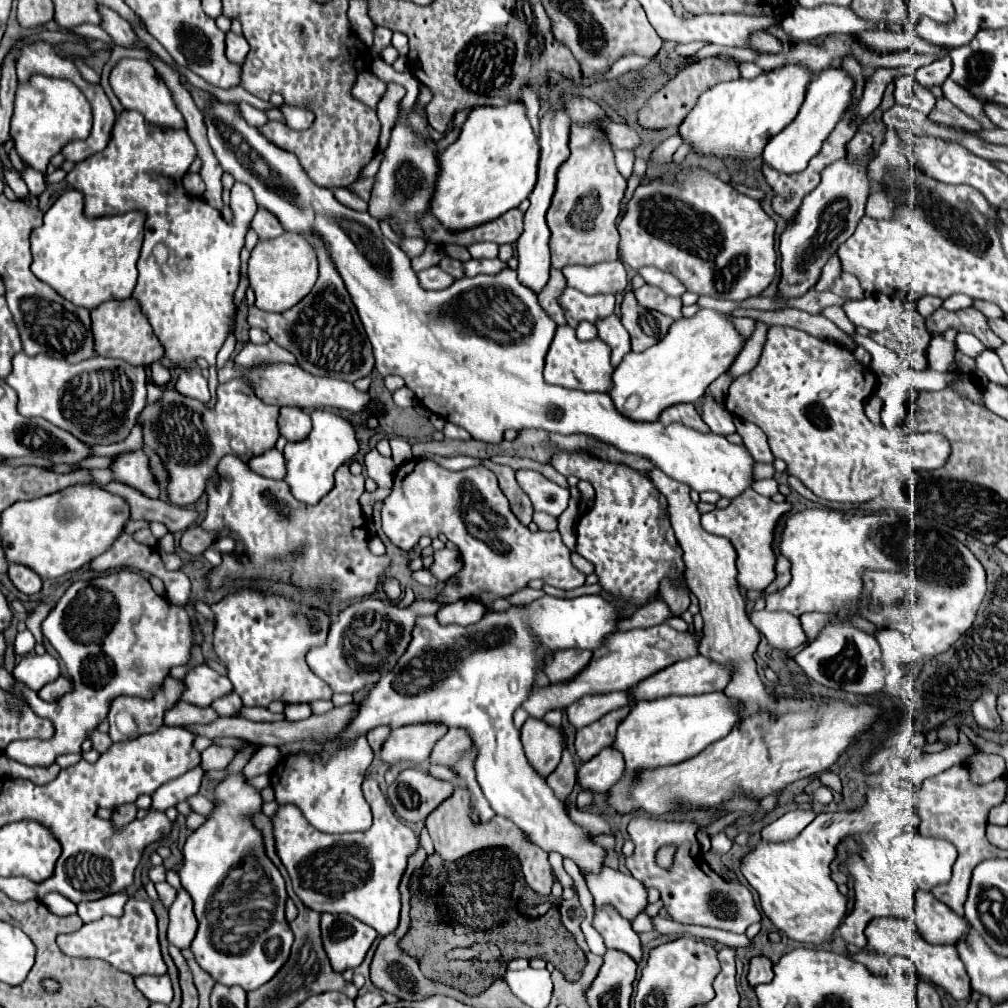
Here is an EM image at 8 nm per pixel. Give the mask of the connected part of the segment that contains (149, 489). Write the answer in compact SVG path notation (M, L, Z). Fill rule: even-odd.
M142 450L130 452L130 454L120 454L116 462L112 464L116 480L130 484L144 492L150 498L160 498L162 488L156 480L156 476L150 470L150 460Z

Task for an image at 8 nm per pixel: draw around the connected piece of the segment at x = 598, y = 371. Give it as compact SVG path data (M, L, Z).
M558 326L556 336L550 344L550 350L546 354L546 364L544 364L544 380L548 384L558 384L566 388L578 388L584 392L606 392L610 388L610 374L612 374L612 364L610 364L610 346L602 340L590 340L582 342L576 338L574 328Z

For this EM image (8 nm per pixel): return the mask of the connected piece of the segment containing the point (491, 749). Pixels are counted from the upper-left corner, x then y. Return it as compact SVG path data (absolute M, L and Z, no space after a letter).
M544 596L524 608L510 608L506 612L486 612L486 616L470 626L440 626L434 616L418 618L416 628L412 632L412 642L406 650L406 654L398 660L398 664L378 680L378 684L372 686L372 690L364 696L364 700L358 704L354 720L338 732L332 740L296 740L290 744L278 746L284 758L306 754L306 756L322 756L326 744L348 744L354 740L354 736L366 736L376 726L388 726L388 728L400 728L406 724L446 724L446 728L462 728L468 732L472 746L478 748L478 760L474 760L476 780L490 802L492 810L498 816L504 816L512 820L522 832L530 836L534 844L538 844L546 852L558 852L566 858L572 858L582 870L598 872L604 858L604 848L590 842L590 834L572 824L564 804L554 796L554 792L548 788L546 780L538 776L522 750L520 732L512 724L512 714L520 704L528 698L530 688L534 686L534 668L544 660L544 654L554 652L558 648L586 648L594 650L600 646L606 634L616 632L616 608L606 602L602 596L580 596L574 600L560 600L552 596Z

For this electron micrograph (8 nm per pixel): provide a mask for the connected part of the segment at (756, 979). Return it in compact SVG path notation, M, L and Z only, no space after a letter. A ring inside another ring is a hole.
M754 956L750 960L750 972L746 974L746 980L752 988L756 988L758 984L766 984L772 980L772 962L768 958L762 956Z

